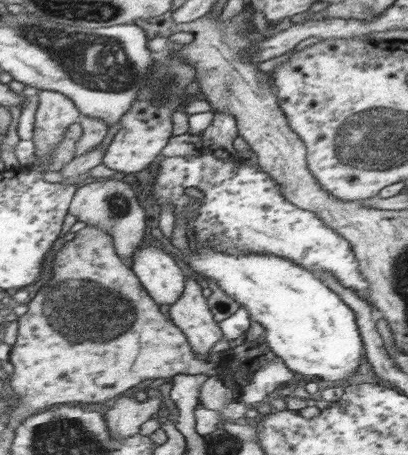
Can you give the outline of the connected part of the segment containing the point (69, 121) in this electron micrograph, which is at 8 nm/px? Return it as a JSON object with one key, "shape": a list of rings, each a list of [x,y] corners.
{"shape":[[[41,90],[39,110],[32,142],[36,145],[35,162],[27,168],[43,172],[41,165],[54,158],[55,148],[64,140],[66,132],[84,116],[74,100],[56,90]]]}

